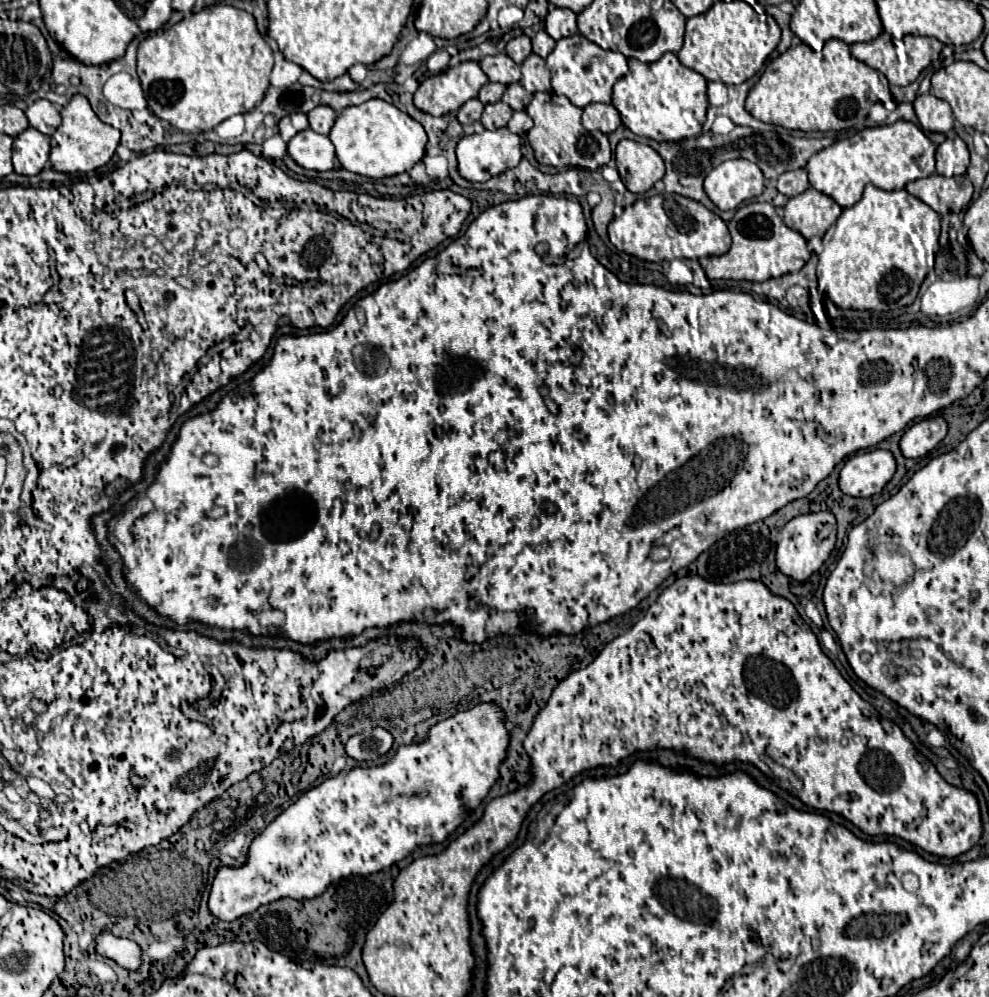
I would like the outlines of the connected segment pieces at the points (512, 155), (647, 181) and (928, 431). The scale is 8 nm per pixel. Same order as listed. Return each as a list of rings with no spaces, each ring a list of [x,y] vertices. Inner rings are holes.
[[[499,128],[493,132],[483,130],[481,134],[463,136],[455,148],[457,162],[459,162],[459,174],[469,182],[487,182],[491,176],[499,176],[501,172],[515,168],[520,163],[523,157],[521,147],[521,137],[509,132],[507,128]]]
[[[621,140],[617,144],[615,162],[623,184],[633,194],[645,194],[665,174],[661,156],[651,146],[635,140]]]
[[[929,416],[925,420],[915,422],[911,428],[905,430],[901,438],[901,452],[907,458],[925,456],[933,450],[947,434],[947,420],[943,416]]]

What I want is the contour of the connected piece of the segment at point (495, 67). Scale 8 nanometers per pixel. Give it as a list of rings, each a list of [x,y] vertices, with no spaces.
[[[495,54],[495,56],[487,56],[479,62],[481,70],[487,74],[487,78],[491,82],[501,82],[505,86],[519,82],[521,80],[521,70],[519,66],[507,56],[507,54]]]

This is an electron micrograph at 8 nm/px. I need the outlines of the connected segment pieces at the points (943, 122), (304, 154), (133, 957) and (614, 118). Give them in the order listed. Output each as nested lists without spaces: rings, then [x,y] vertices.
[[[923,94],[923,96],[917,96],[913,106],[919,118],[919,124],[925,132],[947,134],[949,130],[953,130],[955,118],[953,118],[951,106],[945,100],[935,98],[933,94]]]
[[[311,128],[297,132],[289,144],[287,154],[303,168],[309,170],[331,170],[335,162],[335,146],[329,136],[317,134]]]
[[[103,932],[97,938],[97,952],[115,960],[119,966],[127,970],[139,970],[141,968],[141,946],[127,938],[117,938],[111,932]]]
[[[589,104],[583,108],[583,126],[609,134],[621,126],[621,116],[611,104]]]

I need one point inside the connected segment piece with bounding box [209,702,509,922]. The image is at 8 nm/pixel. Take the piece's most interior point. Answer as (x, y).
(358, 823)

